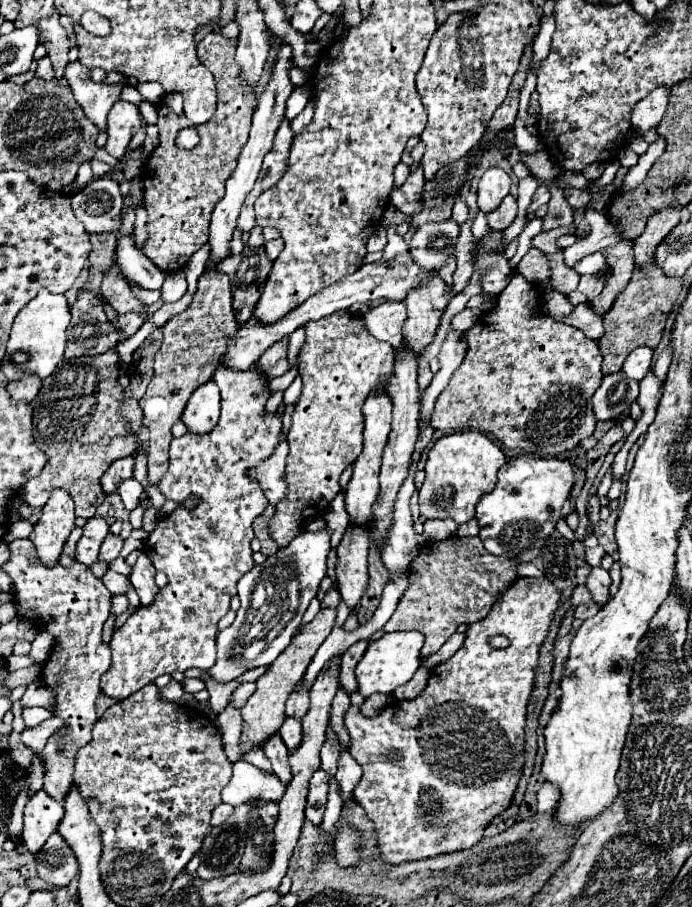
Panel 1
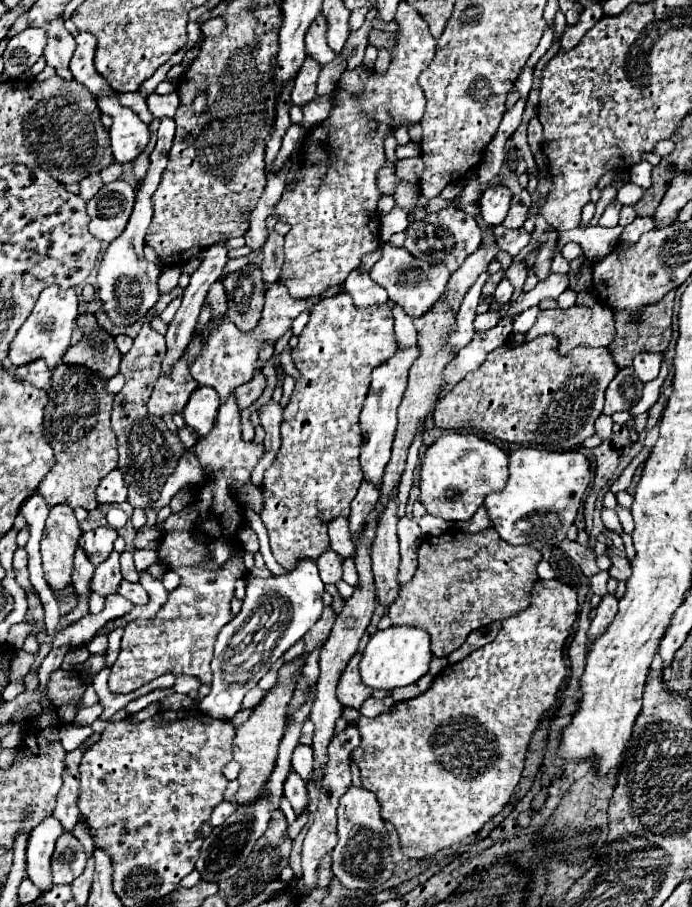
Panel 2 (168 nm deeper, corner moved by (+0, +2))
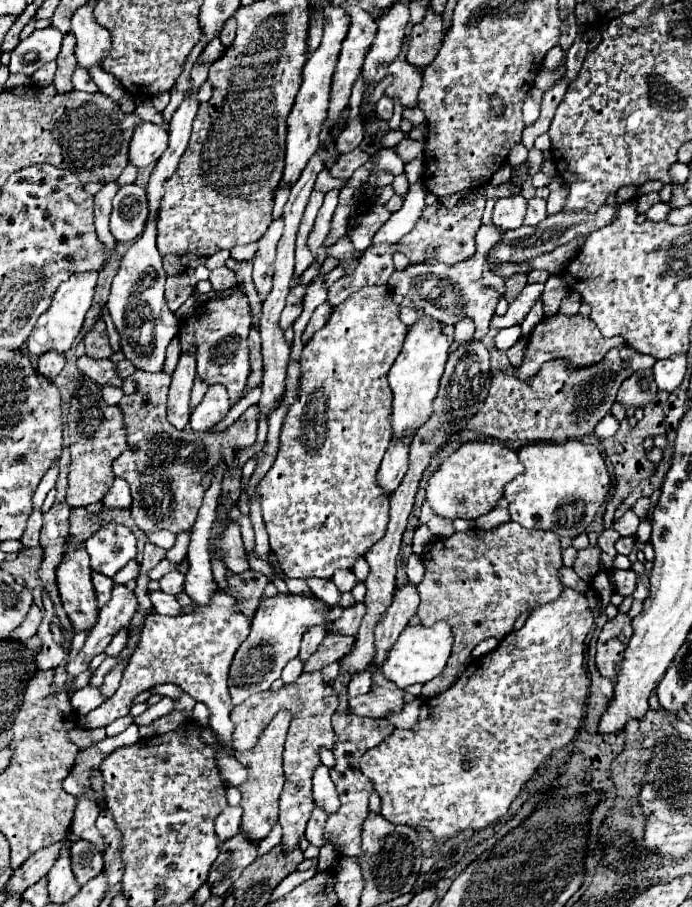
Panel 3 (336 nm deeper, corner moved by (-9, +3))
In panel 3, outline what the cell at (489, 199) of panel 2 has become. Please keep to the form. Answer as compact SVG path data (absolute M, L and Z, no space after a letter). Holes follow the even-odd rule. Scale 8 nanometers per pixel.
M512 194L508 198L496 200L492 222L502 230L514 230L522 226L524 212L526 212L526 198L522 194Z

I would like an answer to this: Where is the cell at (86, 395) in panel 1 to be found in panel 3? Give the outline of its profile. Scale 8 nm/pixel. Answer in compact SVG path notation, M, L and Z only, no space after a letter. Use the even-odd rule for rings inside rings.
M80 380L74 386L68 408L68 432L70 432L70 452L72 462L68 470L66 502L70 506L88 506L102 502L104 494L114 482L112 462L128 448L122 412L118 406L110 406L102 398L102 386L94 380Z

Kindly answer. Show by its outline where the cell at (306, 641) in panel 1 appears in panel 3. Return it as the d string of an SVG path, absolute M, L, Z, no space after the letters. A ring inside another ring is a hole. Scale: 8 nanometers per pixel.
M278 712L268 728L260 734L256 748L246 750L246 752L234 752L236 760L248 768L248 778L238 786L242 792L242 832L248 834L248 838L260 842L274 822L278 820L278 798L282 792L282 782L284 782L284 770L282 770L282 750L284 750L284 740L290 724L290 712Z

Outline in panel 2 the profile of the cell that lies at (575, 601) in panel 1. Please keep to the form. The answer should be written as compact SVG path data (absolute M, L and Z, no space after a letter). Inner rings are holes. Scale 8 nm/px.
M599 571L597 575L591 577L591 589L595 595L605 595L607 593L607 581L609 581L609 573L607 571Z

